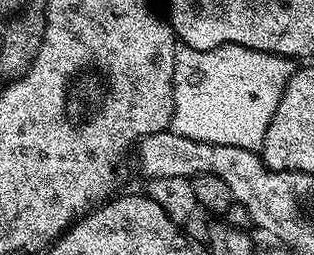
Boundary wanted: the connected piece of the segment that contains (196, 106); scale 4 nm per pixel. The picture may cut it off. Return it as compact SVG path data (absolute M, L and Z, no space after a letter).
M180 45L175 52L175 63L171 84L173 86L173 114L170 129L176 130L181 136L189 136L189 140L201 140L205 144L233 144L233 148L245 148L258 151L265 140L265 132L269 128L269 120L273 120L273 112L277 112L277 104L281 104L281 96L285 92L285 84L295 73L296 63L290 58L282 58L279 54L266 54L253 48L244 46L218 46L212 50L194 50L185 45Z

